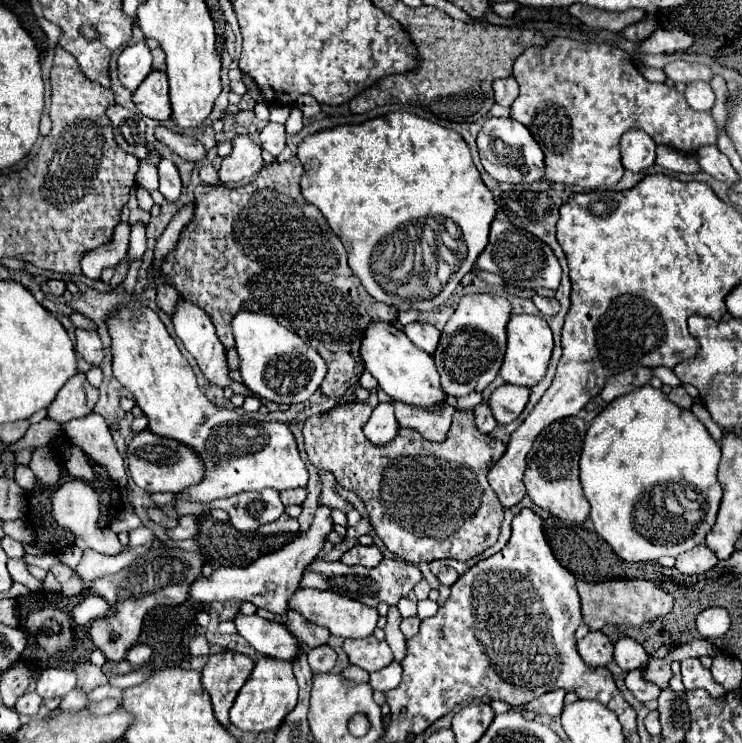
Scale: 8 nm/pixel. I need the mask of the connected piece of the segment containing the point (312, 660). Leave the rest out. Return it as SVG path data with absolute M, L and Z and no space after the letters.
M322 645L316 649L308 651L308 663L312 667L312 671L316 673L326 673L334 667L336 663L336 651L330 645Z

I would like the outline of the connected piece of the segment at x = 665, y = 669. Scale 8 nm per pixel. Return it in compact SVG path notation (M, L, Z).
M668 654L663 659L651 659L646 666L643 678L658 685L661 689L669 687L672 677L671 663L672 659L668 659Z

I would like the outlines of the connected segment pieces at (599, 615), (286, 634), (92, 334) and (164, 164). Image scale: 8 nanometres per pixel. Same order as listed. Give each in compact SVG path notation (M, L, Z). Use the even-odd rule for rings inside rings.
M630 579L630 581L606 581L606 583L578 583L578 593L582 597L582 617L584 623L594 631L602 629L608 623L614 625L632 625L640 627L648 621L654 621L660 615L666 615L672 611L674 597L672 593L664 591L658 583L642 581L642 579Z
M238 613L234 619L238 633L258 653L288 661L296 661L300 657L302 641L296 639L296 635L292 635L286 625L262 619L258 615L242 615L242 613Z
M76 329L76 351L90 365L98 365L104 359L102 341L100 341L96 331L80 331L80 329Z
M162 159L158 163L158 175L160 175L160 193L168 201L178 201L180 191L182 191L182 181L180 181L178 169L174 167L170 159Z

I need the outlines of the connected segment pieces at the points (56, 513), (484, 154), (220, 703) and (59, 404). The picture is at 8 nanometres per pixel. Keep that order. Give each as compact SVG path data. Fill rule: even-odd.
M66 481L52 493L52 514L61 527L69 527L75 535L75 545L80 549L92 549L104 555L118 555L124 547L120 545L118 535L112 529L100 529L98 527L98 516L100 505L97 493L84 481ZM86 511L86 513L84 513Z
M488 119L478 133L478 153L484 169L498 183L532 183L544 173L544 155L530 131L514 119Z
M222 651L222 653L212 655L202 671L202 685L210 693L216 719L224 727L230 725L228 711L238 691L250 677L252 669L254 669L254 661L248 655Z
M76 373L72 379L66 381L66 385L58 391L52 405L46 409L48 419L56 423L68 423L72 419L88 415L98 401L98 389L92 387L84 373Z

